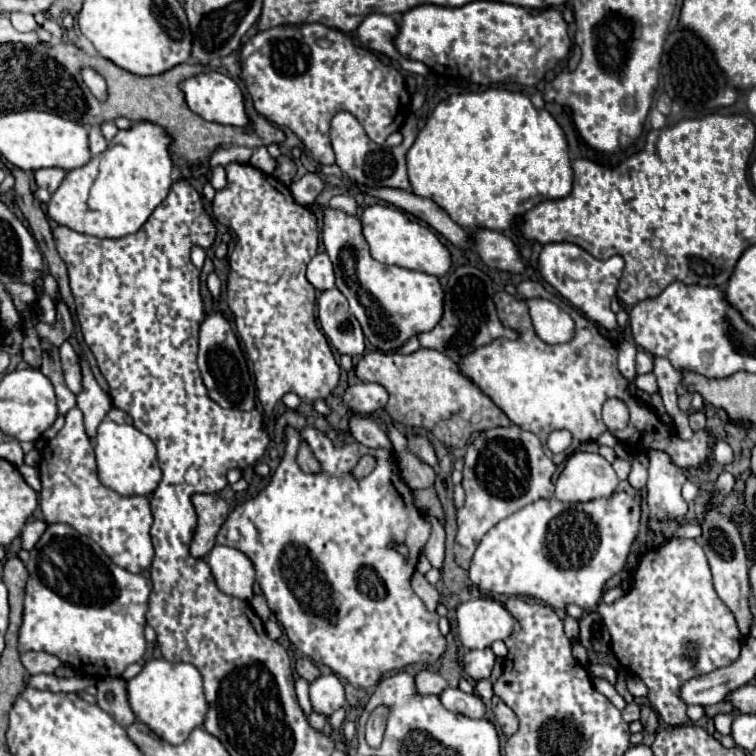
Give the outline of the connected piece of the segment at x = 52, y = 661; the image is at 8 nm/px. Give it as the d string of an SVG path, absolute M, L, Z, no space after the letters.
M28 651L22 655L22 665L30 675L40 675L40 673L54 673L56 667L60 667L60 659L44 653L44 651Z

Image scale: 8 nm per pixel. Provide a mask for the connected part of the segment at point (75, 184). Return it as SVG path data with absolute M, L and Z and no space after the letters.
M134 123L128 131L118 131L118 135L108 143L108 149L90 159L80 169L72 169L66 173L64 181L60 183L58 191L52 193L48 203L48 217L54 219L58 225L64 225L72 231L94 235L94 237L110 237L120 239L126 235L136 233L150 213L166 199L170 185L172 185L172 159L168 153L170 137L164 133L162 127L154 123Z

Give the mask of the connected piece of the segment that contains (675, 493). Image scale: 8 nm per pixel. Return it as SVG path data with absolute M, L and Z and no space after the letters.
M660 451L650 453L648 497L646 497L650 507L650 519L676 521L686 515L688 505L680 495L684 481L686 481L684 471L672 465L666 453Z

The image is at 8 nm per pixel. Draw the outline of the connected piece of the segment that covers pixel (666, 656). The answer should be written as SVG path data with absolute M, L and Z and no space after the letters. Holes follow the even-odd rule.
M672 539L660 549L646 553L634 573L630 591L612 605L600 603L598 615L604 619L604 625L612 635L612 653L616 655L618 663L648 685L648 701L666 725L684 725L688 721L686 705L678 697L678 689L684 681L702 673L710 673L718 667L732 665L740 657L742 635L738 631L736 619L718 599L712 585L708 559L694 539ZM686 653L694 655L696 661L686 659Z

